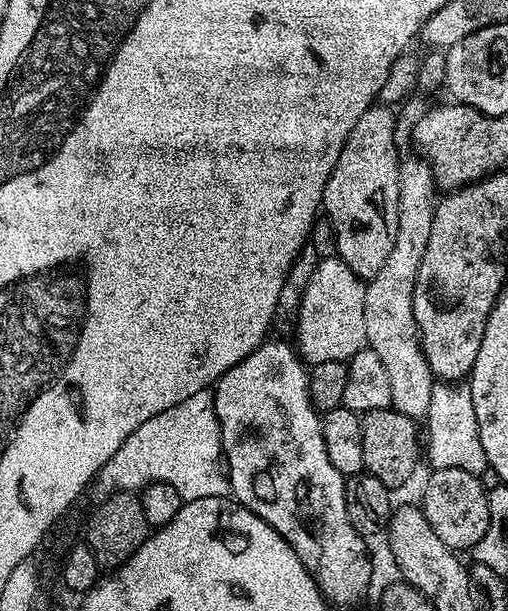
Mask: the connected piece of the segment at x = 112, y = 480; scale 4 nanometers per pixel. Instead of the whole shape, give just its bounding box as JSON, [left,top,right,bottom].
[95,390,230,503]

